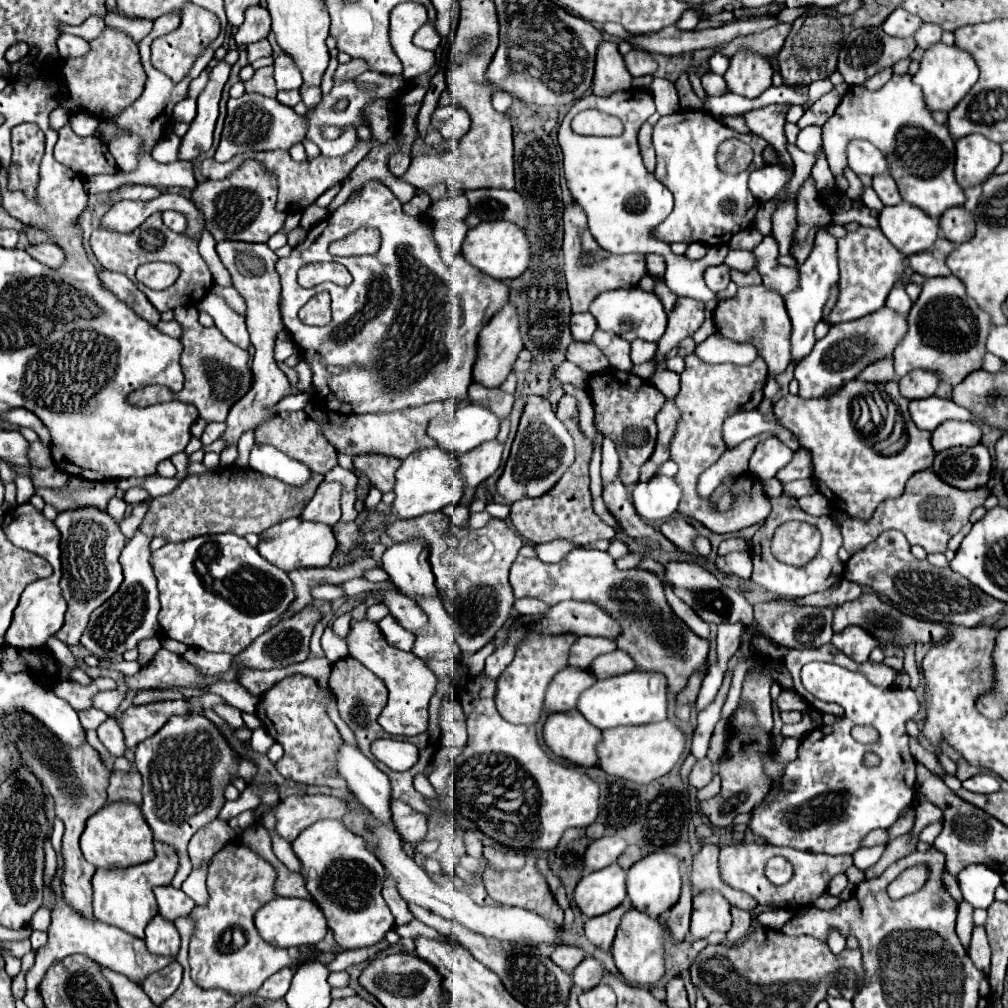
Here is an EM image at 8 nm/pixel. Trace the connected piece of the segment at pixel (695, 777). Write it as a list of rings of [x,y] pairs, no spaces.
[[[710,758],[698,760],[690,772],[690,784],[694,788],[704,788],[712,780],[712,776],[714,776],[714,764],[710,762]]]

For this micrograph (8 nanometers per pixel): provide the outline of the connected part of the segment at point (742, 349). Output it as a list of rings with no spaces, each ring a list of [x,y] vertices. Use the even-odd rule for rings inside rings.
[[[712,334],[702,344],[698,344],[694,354],[708,364],[750,364],[758,356],[752,344],[738,344],[720,334]]]

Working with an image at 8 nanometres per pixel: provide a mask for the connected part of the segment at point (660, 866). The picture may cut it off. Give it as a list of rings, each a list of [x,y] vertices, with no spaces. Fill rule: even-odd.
[[[652,852],[638,860],[630,870],[628,870],[628,898],[632,900],[634,908],[640,912],[646,912],[652,918],[658,918],[662,912],[672,908],[678,902],[682,888],[680,880],[680,862],[674,854],[670,852]]]

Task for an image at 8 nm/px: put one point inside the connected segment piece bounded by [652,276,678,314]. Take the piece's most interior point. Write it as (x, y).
(669, 299)

